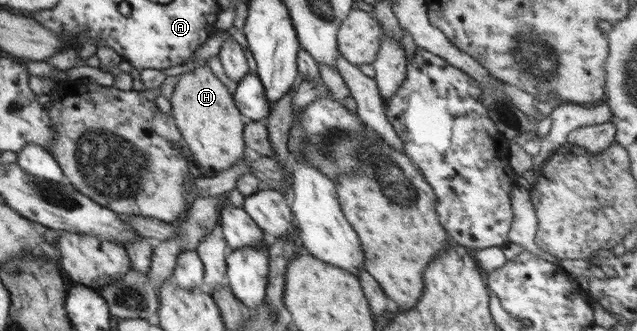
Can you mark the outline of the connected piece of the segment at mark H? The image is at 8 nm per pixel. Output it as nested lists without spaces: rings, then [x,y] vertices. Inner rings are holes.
[[[198,65],[180,75],[169,101],[172,105],[171,115],[183,134],[183,140],[192,151],[193,160],[202,168],[220,172],[232,168],[244,158],[245,118],[228,88],[208,65]]]

